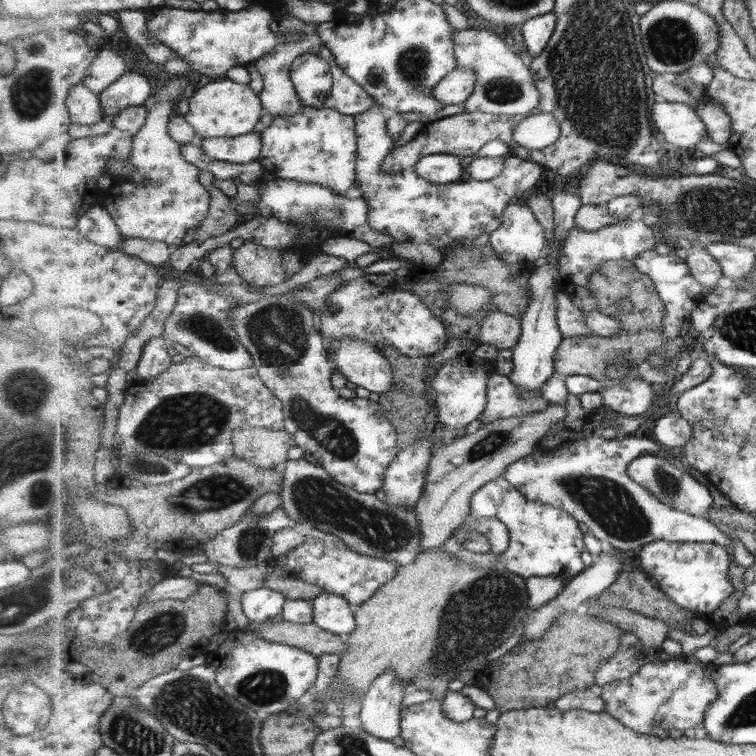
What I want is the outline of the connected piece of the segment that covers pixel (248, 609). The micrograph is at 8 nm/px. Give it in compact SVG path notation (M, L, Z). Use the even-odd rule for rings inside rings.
M265 587L247 592L241 598L241 603L243 603L243 612L251 622L262 623L270 622L277 614L283 614L287 600L283 593Z

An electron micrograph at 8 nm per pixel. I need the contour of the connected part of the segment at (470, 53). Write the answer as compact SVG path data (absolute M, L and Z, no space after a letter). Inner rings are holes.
M466 28L455 30L453 32L455 39L455 55L457 55L457 68L471 69L477 73L477 86L474 93L469 96L464 103L465 112L485 114L497 114L499 116L508 116L514 118L516 115L527 116L537 110L541 102L541 91L539 91L537 82L535 82L535 73L530 69L529 61L526 55L522 55L518 50L510 47L510 44L495 31L476 30Z

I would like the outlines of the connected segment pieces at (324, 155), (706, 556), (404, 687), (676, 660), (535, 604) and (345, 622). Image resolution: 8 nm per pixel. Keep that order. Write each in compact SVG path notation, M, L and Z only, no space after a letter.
M306 108L296 116L275 116L271 124L261 132L262 152L259 160L269 173L285 180L317 183L331 188L338 195L349 196L356 186L358 159L357 121L353 115L341 114L329 108Z
M667 542L646 544L637 552L637 564L648 574L662 592L695 614L706 614L721 607L736 594L729 577L732 553L715 542Z
M393 670L383 672L363 697L359 715L365 732L389 741L401 736L401 704L411 689Z
M694 655L663 656L645 664L635 676L603 686L602 695L606 706L603 712L641 734L653 733L655 726L681 731L703 728L707 708L719 698L719 689L711 676L711 670L711 664L701 662Z
M563 575L527 578L526 587L530 598L529 612L539 610L541 606L555 600L567 586L567 581L568 578Z
M323 592L312 603L314 622L323 630L348 636L358 628L355 606L339 594Z

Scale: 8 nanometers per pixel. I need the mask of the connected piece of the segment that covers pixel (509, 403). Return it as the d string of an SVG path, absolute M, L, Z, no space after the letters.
M494 373L487 383L487 406L480 416L482 425L495 420L543 412L551 406L541 389L519 389L510 376Z

